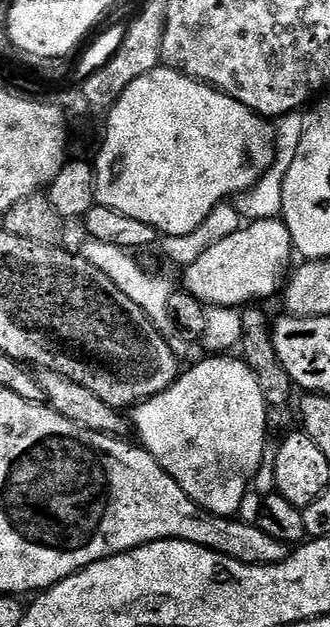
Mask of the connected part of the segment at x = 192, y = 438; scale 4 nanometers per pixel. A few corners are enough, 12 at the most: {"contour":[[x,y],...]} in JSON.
{"contour":[[215,354],[134,405],[138,443],[205,512],[234,517],[267,404]]}

